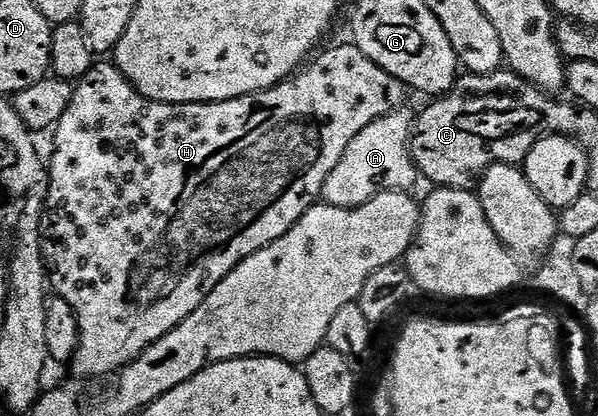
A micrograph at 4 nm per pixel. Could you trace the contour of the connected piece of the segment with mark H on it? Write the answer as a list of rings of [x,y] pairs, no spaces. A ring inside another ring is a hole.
[[[346,43],[328,52],[320,51],[302,70],[280,84],[266,88],[264,92],[239,96],[236,100],[214,100],[212,104],[153,102],[142,96],[113,62],[92,63],[90,70],[74,85],[75,93],[69,107],[53,129],[55,153],[51,160],[49,156],[49,179],[45,193],[45,204],[50,211],[39,222],[39,234],[43,238],[43,254],[51,271],[50,287],[54,295],[69,302],[69,306],[73,306],[73,314],[77,314],[79,349],[75,351],[73,361],[77,375],[114,377],[132,364],[145,349],[153,346],[153,342],[165,338],[169,330],[181,326],[181,322],[185,322],[185,318],[189,318],[189,314],[193,314],[193,310],[197,310],[201,302],[213,294],[215,287],[236,266],[245,262],[245,258],[289,234],[291,227],[322,197],[325,182],[329,174],[337,170],[341,154],[349,150],[349,142],[353,142],[353,138],[357,138],[365,126],[404,107],[403,99],[409,95],[404,84],[393,78],[393,74],[381,70],[381,66],[374,64],[354,43]]]

